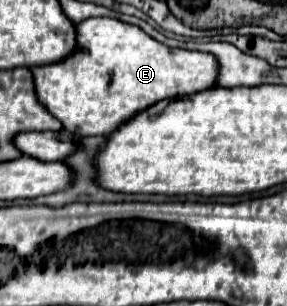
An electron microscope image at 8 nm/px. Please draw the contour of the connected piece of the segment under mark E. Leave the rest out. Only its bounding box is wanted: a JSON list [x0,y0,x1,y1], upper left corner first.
[30,17,218,137]

